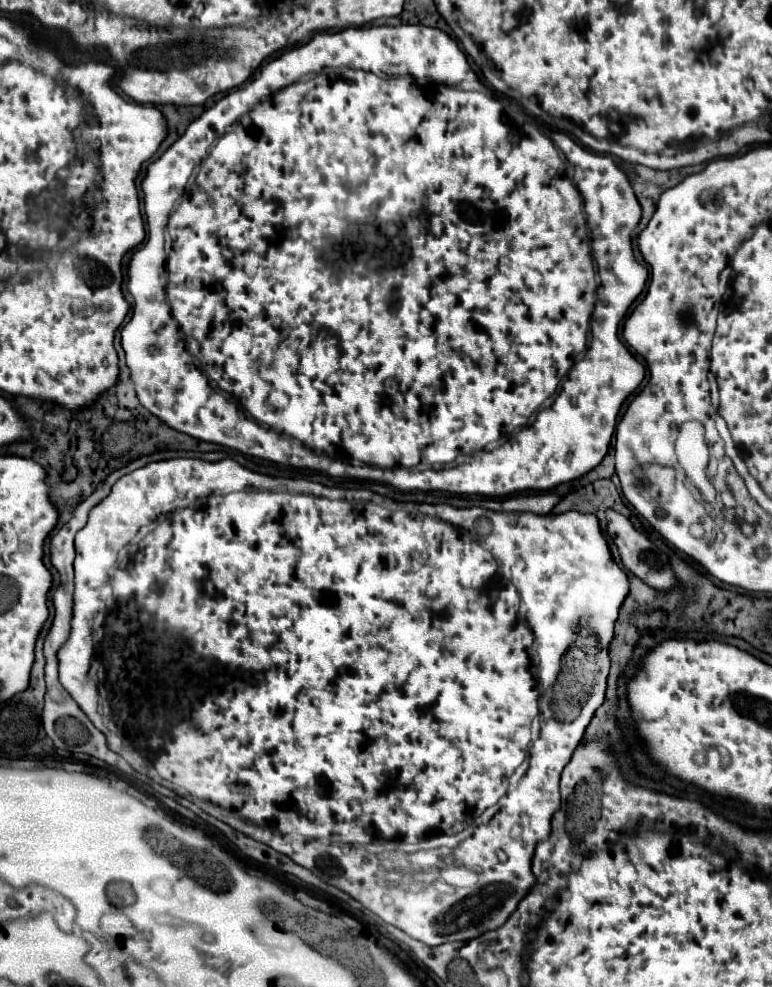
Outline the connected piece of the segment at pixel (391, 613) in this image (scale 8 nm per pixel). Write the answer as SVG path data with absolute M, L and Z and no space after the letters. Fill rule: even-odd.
M167 459L167 461L157 461L157 463L149 463L149 465L145 465L145 467L141 467L141 469L137 469L137 471L133 471L133 473L129 473L129 475L125 475L125 477L121 477L121 479L119 479L119 481L117 481L117 483L115 483L115 485L113 485L113 489L111 489L111 493L109 493L109 495L107 495L107 497L105 497L105 499L103 499L103 501L101 501L101 503L99 503L99 505L95 505L95 507L93 507L93 509L91 509L91 511L89 511L89 521L87 521L87 525L85 525L85 527L83 527L83 529L81 529L81 531L79 531L79 533L77 533L77 535L75 535L75 549L77 549L77 557L75 557L75 593L73 593L73 597L75 597L75 601L73 601L73 619L71 619L71 635L69 635L69 639L67 639L67 641L65 641L65 643L63 643L63 647L61 647L61 649L59 649L59 651L57 651L57 659L59 659L59 681L61 681L61 685L63 685L63 687L65 687L65 689L67 689L67 693L69 693L69 695L71 695L71 697L73 697L73 699L75 699L75 701L77 701L77 705L79 705L79 707L81 707L81 709L83 709L83 711L85 711L85 713L87 713L87 717L89 717L89 719L91 719L91 721L93 721L93 723L95 723L95 695L97 695L97 689L95 689L95 687L93 687L93 685L91 685L91 683L85 683L85 681L87 681L87 673L89 673L89 667L91 667L91 657L93 657L93 643L91 643L91 625L93 625L93 617L95 617L95 615L97 615L97 611L99 611L99 609L101 609L101 599L99 599L99 593L97 593L97 589L99 589L99 587L101 587L101 585L103 585L103 583L105 583L105 581L107 581L107 571L109 571L109 569L111 569L111 567L113 567L113 565L115 565L115 561L117 561L117 555L119 555L119 551L121 551L121 547L125 547L125 545L127 545L127 543L129 543L129 537L133 537L133 535L135 535L135 533L137 533L137 531L139 531L139 529L141 529L141 527L143 527L143 525L147 525L147 523L149 523L149 521L155 521L155 519L157 519L157 517L159 517L159 515L163 515L163 519L159 519L159 523L157 523L157 527L155 527L155 529L153 529L153 531L149 531L149 533L147 533L147 535L145 535L145 537L143 537L143 539L141 539L141 543L139 543L139 549L137 549L137 553L135 553L135 545L127 545L127 555L125 555L125 557L123 557L123 559L121 559L121 561L119 561L119 565L117 565L117 571L115 571L115 577L113 577L113 581L111 581L111 587L113 587L113 607L111 607L111 611L109 611L109 613L107 613L107 617L105 617L105 623L103 623L103 629L101 629L101 631L99 631L99 637L97 637L97 641L99 641L99 643L97 643L97 645L101 645L101 647L97 647L97 651L99 651L99 653L97 653L97 655L99 655L99 661L101 661L101 665L103 665L103 669L105 669L105 677L103 677L103 685L105 685L105 691L107 691L107 697L109 697L109 705L111 705L111 711L113 711L113 719L115 719L115 725L117 725L117 727L119 727L119 731L123 731L123 735L127 735L127 739L131 739L131 745L135 745L135 735L139 735L139 733L141 733L141 731L151 731L151 733L149 733L149 735L150 735L150 736L149 736L149 737L148 737L148 738L147 738L147 740L146 740L146 742L145 742L145 744L146 744L146 746L148 746L148 747L149 747L149 749L151 749L151 753L153 753L153 755L143 755L143 757L147 757L147 759L149 759L149 761L151 761L151 765L153 765L153 769L155 769L155 773L157 773L157 775L159 775L159 777L161 777L161 779L165 779L165 781L169 781L169 783L173 783L173 785L177 785L177 787L181 787L181 789L183 789L183 791L187 791L187 793L189 793L189 795L191 795L191 797L195 797L195 799L199 799L199 801L211 801L211 803L213 803L213 801L217 801L217 803L215 803L215 805L219 805L219 807L223 807L223 809L225 809L225 811L227 811L227 815L225 815L225 817L223 817L223 821L225 821L225 823L227 823L227 825L231 825L231 827L233 827L233 829L237 829L237 831L241 831L241 833L245 833L245 835L247 835L247 837L253 837L253 839L255 839L255 841L259 841L259 843L265 843L265 845L269 845L269 847L273 847L273 849L275 849L275 851L279 851L279 853L283 853L283 855L287 855L287 857L291 857L291 859L293 859L293 861L295 861L295 863L297 863L297 865L301 865L301 867L305 867L305 869L309 869L309 871L311 871L311 873L313 873L313 875L317 875L317 877L319 877L319 879L321 879L321 881L325 881L325 883L329 883L329 885L333 885L333 887L337 887L337 889L341 889L341 891L345 891L345 893L349 893L349 895L351 895L351 897L353 897L353 899L355 899L355 901L359 901L359 903L361 903L361 905L363 905L363 907L367 907L367 909L369 909L369 911L373 911L373 913L375 913L375 915L379 915L379 917L381 917L381 919L383 919L383 921L385 921L385 923L389 923L389 925L395 925L395 927L399 927L399 929L401 929L401 931L405 931L405 933L407 933L407 935L411 935L411 937L413 937L413 939L417 939L417 941L423 941L423 943L425 943L425 945L431 945L431 947L435 947L435 945L443 945L443 943L451 943L451 941L471 941L471 939L475 939L475 937L479 937L479 935L483 935L483 933L487 933L487 931L493 931L493 929L499 929L499 927L501 927L501 925L503 925L503 923L505 923L505 921L507 921L507 919L509 919L509 915L511 915L511 913L513 913L513 911L515 911L515 909L517 909L517 905L519 905L519 903L521 903L521 899L523 899L523 897L525 897L525 895L527 895L527 893L529 893L529 891L531 891L531 889L533 889L533 885L535 885L535 875L533 875L533 871L531 871L531 863L527 863L527 851L533 851L533 853L535 853L535 847L537 847L537 843L541 843L541 841L547 841L547 839L549 839L549 835L551 835L551 817L553 817L553 813L555 813L555 811L559 811L559 809L561 809L561 797L559 797L559 779L561 779L561 771L563 771L563 767L565 767L565 765L567 765L567 761L569 761L569 759L571 759L571 755L573 755L573 751L575 751L575 749L577 749L577 745L579 745L579 743L581 743L581 739L583 739L583 735L585 735L585 729L587 729L587 725L589 725L589 721L591 721L591 719L593 719L593 713L595 713L595 709L597 709L597 707L599 707L599 705L601 705L601 703L603 703L603 697L605 697L605 679L607 679L607 673L609 673L609 643L611 643L611 639L613 639L613 625L615 625L615 619L617 619L617 615L619 615L619 607L621 607L621 603L623 603L623 599L625 599L625 597L627 597L627 591L629 591L629 579L627 579L627 575L625 575L625 571L623 571L623 569L621 569L621 567L619 567L619 565L617 565L617 563L615 563L615 561L613 561L613 557L611 557L611 551L609 551L609 545L607 545L607 541L605 541L605 537L603 537L603 533L601 533L601 529L599 529L599 521L597 521L597 519L595 519L595 517L593 517L593 515L585 515L585 513L579 513L579 511L567 511L567 513L561 513L561 515L543 515L543 517L541 517L541 515L533 515L533 513L495 513L495 511L487 511L487 509L481 509L481 507L473 507L473 509L455 509L455 507L451 507L451 505L435 505L435 507L433 507L433 505L417 505L417 509L419 509L419 511L423 511L423 513L427 513L427 515L423 515L423 513L409 513L409 511L389 511L389 509L385 509L385 507L379 507L379 505L375 505L375 503L381 503L381 501L379 501L379 497L375 497L375 495L373 495L373 493L363 493L363 499L355 499L355 501L347 501L347 499L339 499L339 501L333 501L333 499L327 499L327 497L319 497L319 495L317 495L317 497L315 497L315 493L313 493L313 491L305 491L305 489L301 489L301 487L299 487L299 489L297 489L297 483L295 483L295 481L289 481L289 479L277 479L277 477L267 477L267 475L259 475L259 473L253 473L253 471L249 471L249 469L245 469L245 467L241 467L241 465L239 465L239 463L237 463L237 461L233 461L233 459L223 459L223 461L215 461L215 463L209 463L209 461L201 461L201 459ZM495 559L497 559L497 561L501 561L501 565L503 565L503 567L505 567L505 569L509 569L509 571L511 571L511 581L513 581L513 583L515 583L515 587L517 587L517 591L519 591L519 595L521 595L521 598L520 598L520 607L519 607L519 597L517 597L517 595L509 595L509 591L507 591L507 589L505 589L505 587L507 587L507 585L503 585L503 587L499 587L499 589L501 589L501 603L499 603L499 599L497 599L497 597L499 597L499 595L497 595L497 579L495 579L495 577L497 577L497 573L499 573L499 565L497 565L497 561L495 561ZM483 577L485 577L485 601L487 601L487 603L485 603L485 613L483 613ZM526 614L527 614L527 621L529 621L529 625L531 625L531 629L533 629L533 631L531 631L531 629L529 629L529 627L527 627L527 623L525 623L525 621L523 621L523 619L521 619L521 617L520 617L520 616L523 616L523 615L526 615ZM533 633L535 633L535 639L537 639L537 645L539 645L539 649L537 649L537 651L539 651L539 667L541 667L541 671L543 671L543 683L539 683L539 685L543 685L543 699L547 699L547 691L549 691L549 695L551 695L551 697L553 697L553 699L555 699L555 701L557 701L557 705L559 705L559 707L579 707L579 687L575 687L575 679L591 679L591 671L593 671L593 669L595 669L595 655L597 655L597 653L599 653L599 661L601 661L601 663L599 663L599 675L595 675L595 691L591 691L591 699L587 699L587 703L583 703L583 707L579 707L579 715L575 715L575 719L571 719L571 723L559 723L559 719L555 719L555 715L551 715L551 707L543 707L543 719L541 719L541 735L539 735L539 703L537 703L537 701L539 701L539 691L537 691L537 681L535 681L535 677L533 677L533 675L531 675L531 671L529 671L529 655L527 655L527 649L529 649L529 647L531 647L531 643L533 643ZM147 715L149 715L149 717L153 717L153 719L147 719L147 721L151 721L151 723L153 723L153 727L147 727L147 729L141 729L141 725L139 725L139 723L137 723L137 721L135 721L135 717L147 717ZM528 761L529 761L529 769L527 769L527 773L525 773L525 777L523 777L523 779L521 779L521 783L519 783L519 785L517 785L517 789L513 789L513 791L511 791L511 793L507 793L507 799L501 799L501 797L503 797L503 795L505 795L505 789L507 789L507 785L509 785L509 777L511 777L511 773L513 773L513 771L515 771L515 769L517 769L517 767L519 767L519 765L521 765L521 763L523 763L523 762L525 762L525 763L526 763L526 762L527 762L527 763L528 763ZM497 799L501 799L501 801L499 801L499 811L497 811L497 813L495 813L495 815L493 815L493 819L491 819L491 821L489 821L489 823L485 823L485 825L479 825L479 827L477 827L477 829L475 829L475 833L473 833L473 835L471 835L471 837L469 837L469 839L465 839L465 841L463 841L463 843L461 843L461 847L457 847L457 859L459 859L459 861L461 861L461 863L465 863L465 867L471 867L471 869L473 869L473 867L475 867L475 869L477 869L477 867L479 867L479 865L481 865L481 867L479 867L479 869L481 869L481 873L479 873L479 883L477 883L477 885L475 885L475 887L467 887L467 889L457 889L457 891L455 891L455 893L451 893L451 895L447 895L447 893L433 893L433 897L431 897L431 899L429 899L429 901L427 901L427 897L425 897L425 895L427 895L427 893L425 893L425 889L421 889L421 891L409 891L409 889L405 889L405 887L401 887L401 885L397 885L397 883L391 883L391 881L387 881L387 871L385 871L385 869L383 869L383 865L381 865L381 863L379 863L379 857L377 857L377 855L373 855L373 853L369 853L369 851L361 851L361 847L353 847L353 845L363 845L363 843L369 843L369 841L373 841L373 839L399 839L399 841L405 841L405 843L419 843L419 841L423 841L423 839L427 839L427 837L431 837L431 835L455 835L455 833L459 833L459 831L463 831L463 829L465 829L465 827L467 827L467 825L469 825L469 823L471 823L471 819L473 819L473 817L475 817L475 815L479 815L479 813L483 813L483 811L485 811L485 809L487 809L487 807L491 807L491 805L495 805L495 803L497 803ZM501 841L503 841L503 843L505 843L505 851L515 851L515 855L511 855L511 859L509 859L509 855L507 855L507 861L505 861L505 863L501 863L501 861L499 861L499 859L497 859L497 849L501 849Z

